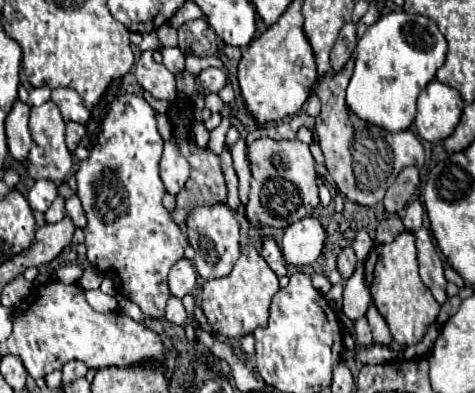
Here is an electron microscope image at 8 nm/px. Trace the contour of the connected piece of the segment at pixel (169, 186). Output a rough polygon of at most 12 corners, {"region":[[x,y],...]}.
{"region":[[176,138],[164,142],[160,178],[176,196],[190,176]]}

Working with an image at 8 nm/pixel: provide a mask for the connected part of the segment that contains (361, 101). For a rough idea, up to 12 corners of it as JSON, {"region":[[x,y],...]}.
{"region":[[390,12],[356,44],[348,108],[406,130],[446,60],[422,14]]}

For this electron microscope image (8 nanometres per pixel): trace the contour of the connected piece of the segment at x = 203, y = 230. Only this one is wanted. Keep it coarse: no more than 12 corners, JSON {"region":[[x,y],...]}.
{"region":[[222,202],[196,206],[186,234],[204,280],[230,274],[238,220]]}

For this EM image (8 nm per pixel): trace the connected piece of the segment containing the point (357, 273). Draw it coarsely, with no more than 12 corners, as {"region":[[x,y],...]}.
{"region":[[358,266],[344,286],[342,312],[352,322],[366,314],[372,296]]}

